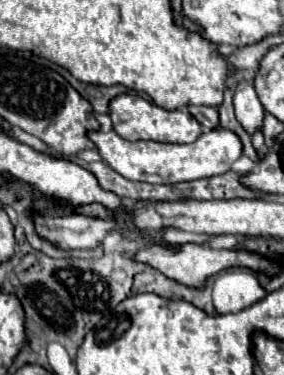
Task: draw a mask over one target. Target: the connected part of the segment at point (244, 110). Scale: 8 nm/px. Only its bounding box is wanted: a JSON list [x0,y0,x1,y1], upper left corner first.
[233,85,265,135]

